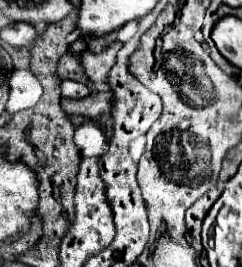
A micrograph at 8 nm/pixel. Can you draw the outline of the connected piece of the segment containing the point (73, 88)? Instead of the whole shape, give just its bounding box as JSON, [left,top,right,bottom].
[62,81,90,99]

